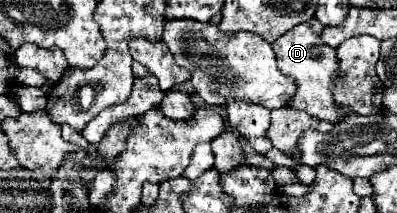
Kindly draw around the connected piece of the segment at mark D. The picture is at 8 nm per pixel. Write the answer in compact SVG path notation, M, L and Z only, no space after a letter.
M311 18L299 26L291 28L283 36L279 36L273 42L273 50L277 54L277 66L279 66L281 74L291 76L297 86L297 90L291 96L287 106L303 110L319 120L337 124L339 120L349 116L335 104L335 96L333 96L333 86L335 86L335 82L343 80L343 72L339 70L339 60L337 60L335 48L321 42L321 30L323 30L323 24L317 22L317 18Z

